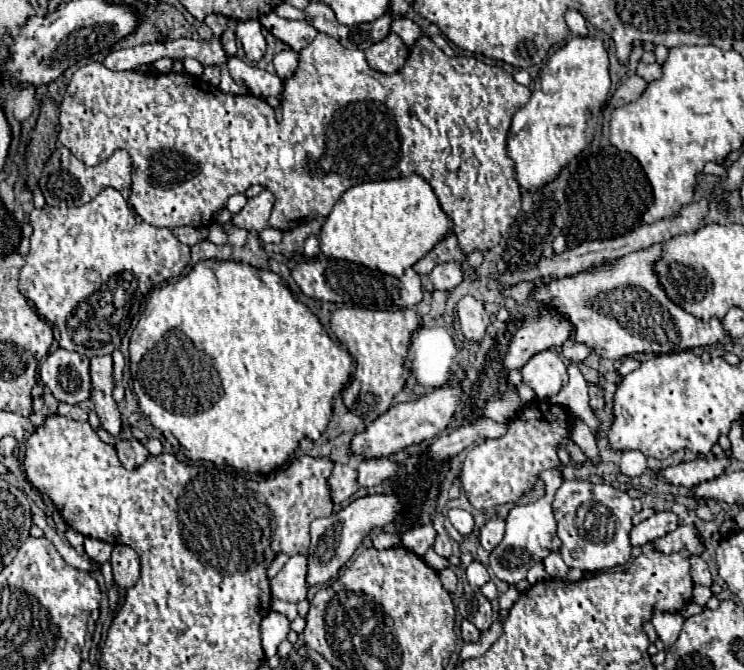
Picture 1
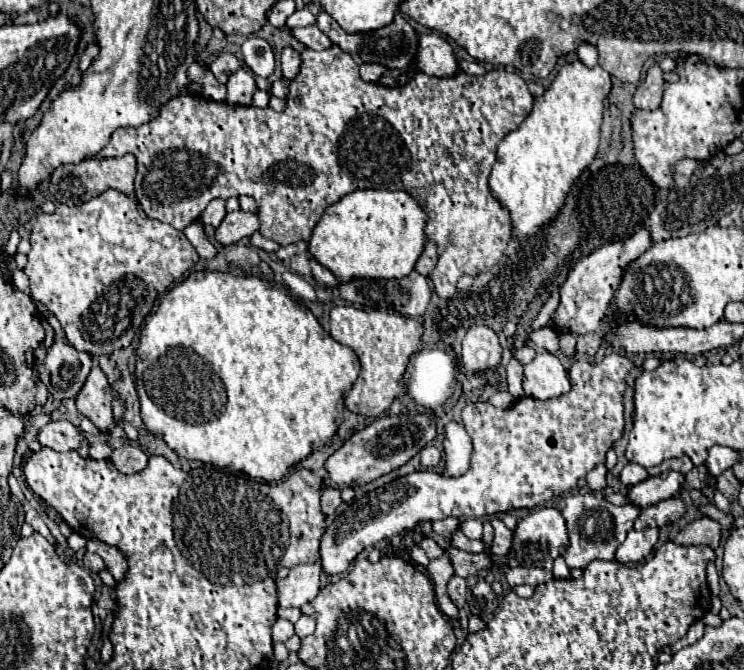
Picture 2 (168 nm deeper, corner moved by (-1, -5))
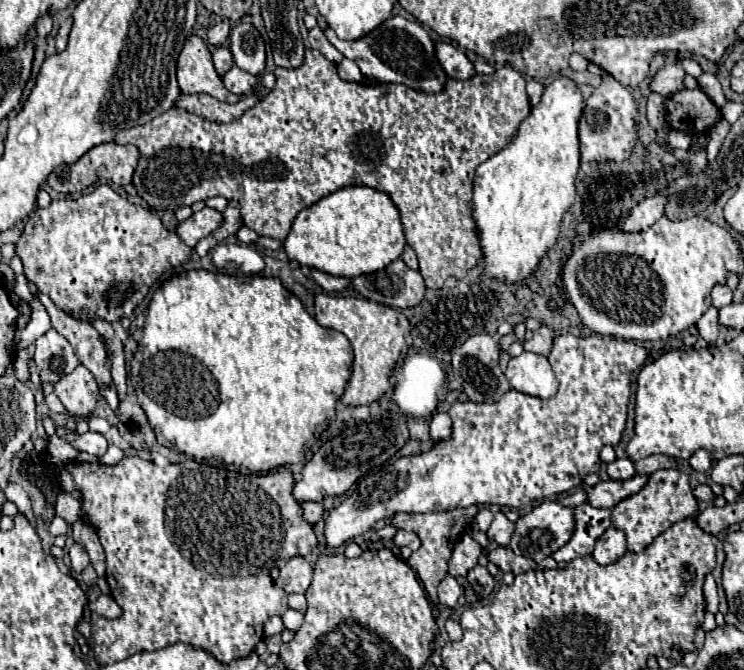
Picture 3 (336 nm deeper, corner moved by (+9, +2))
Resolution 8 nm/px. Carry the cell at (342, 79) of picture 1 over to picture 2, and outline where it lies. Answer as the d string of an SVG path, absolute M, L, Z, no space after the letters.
M336 45L322 53L304 51L302 55L316 57L304 59L300 73L290 81L288 105L282 113L270 107L232 107L180 95L160 107L158 119L138 129L116 129L110 143L94 157L102 159L132 153L138 159L136 199L140 207L150 219L158 219L180 231L196 221L212 199L250 195L258 203L260 233L278 245L308 241L324 209L340 197L356 189L372 189L378 181L382 181L386 189L398 191L402 181L402 189L426 211L428 221L424 233L438 247L438 263L430 275L438 297L450 299L462 275L476 277L492 269L504 255L512 237L512 221L508 211L492 197L488 175L502 137L518 129L532 111L534 97L526 81L516 73L500 73L494 69L482 77L462 71L448 79L418 73L406 85L384 87L362 81L354 59Z

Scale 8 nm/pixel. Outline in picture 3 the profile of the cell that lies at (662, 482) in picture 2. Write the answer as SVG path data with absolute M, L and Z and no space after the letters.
M636 474L630 480L598 482L596 486L592 486L588 490L588 502L592 502L592 506L600 506L600 508L614 508L624 498L638 494L646 486L648 478L650 478L648 474Z

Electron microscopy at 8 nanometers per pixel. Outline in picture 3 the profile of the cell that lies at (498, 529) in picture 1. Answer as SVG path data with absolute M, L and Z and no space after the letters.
M496 512L486 534L488 534L490 542L496 542L500 546L508 546L512 532L514 532L514 522L510 522L502 512Z

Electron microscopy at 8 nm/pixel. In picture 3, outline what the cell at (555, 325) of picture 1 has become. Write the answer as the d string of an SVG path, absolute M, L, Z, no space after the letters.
M660 194L652 198L644 198L620 222L620 230L622 232L642 232L650 228L662 216L662 208L664 208L664 198L660 198Z

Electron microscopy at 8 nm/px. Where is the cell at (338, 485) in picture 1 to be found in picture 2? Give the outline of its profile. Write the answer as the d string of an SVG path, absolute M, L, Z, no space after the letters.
M326 489L326 491L322 491L322 513L324 513L326 517L332 515L340 503L342 503L340 491L336 491L336 489Z

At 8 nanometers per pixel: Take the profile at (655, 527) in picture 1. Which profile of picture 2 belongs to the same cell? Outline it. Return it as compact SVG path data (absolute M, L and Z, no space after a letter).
M644 529L644 531L630 531L626 541L616 549L616 561L620 563L638 563L648 557L658 541L658 529Z

